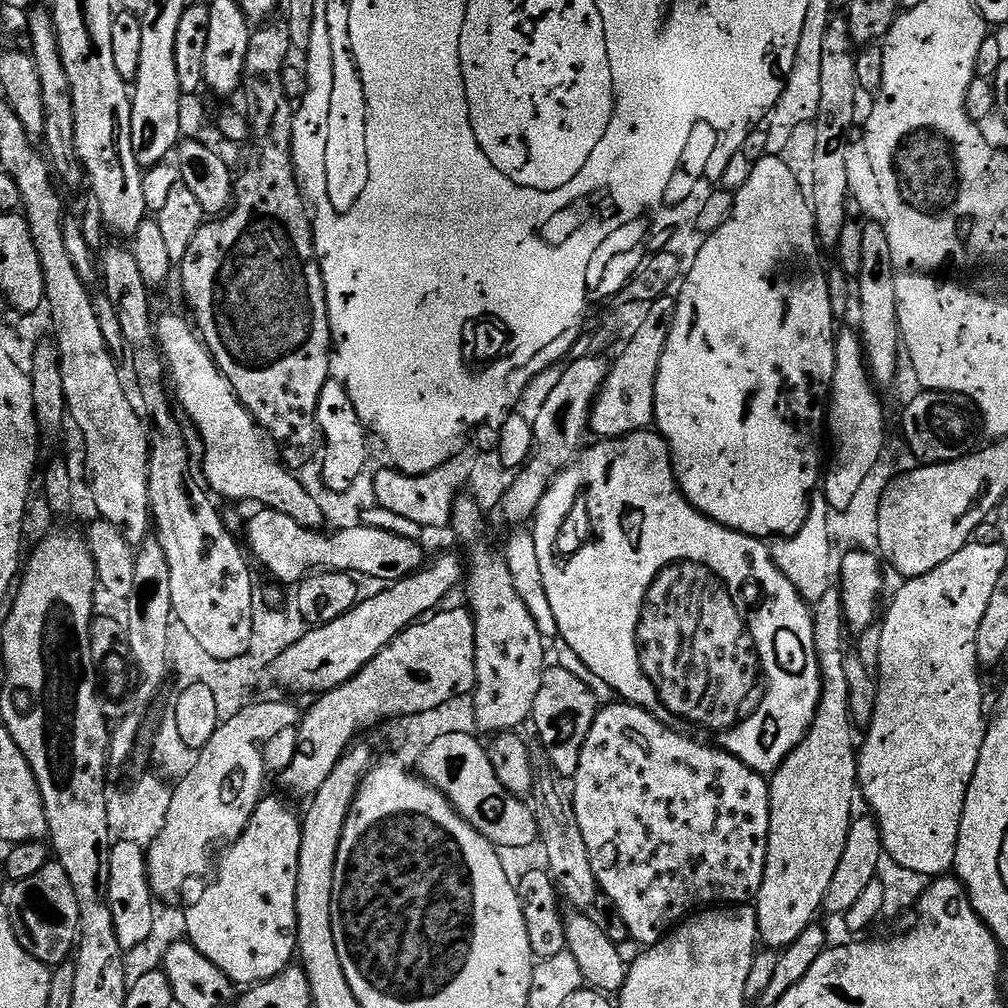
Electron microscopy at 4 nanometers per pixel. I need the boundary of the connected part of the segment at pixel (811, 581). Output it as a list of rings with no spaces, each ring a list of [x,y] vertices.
[[[823,494],[813,495],[804,525],[793,536],[773,539],[770,544],[772,561],[809,604],[818,602],[832,586],[830,576],[834,574],[834,557],[830,548],[829,523],[830,509],[826,498]]]

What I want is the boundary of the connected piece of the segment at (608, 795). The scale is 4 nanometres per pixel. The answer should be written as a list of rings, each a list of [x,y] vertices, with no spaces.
[[[612,702],[607,706],[601,707],[596,714],[596,721],[590,730],[590,734],[586,738],[586,742],[582,746],[582,754],[578,762],[578,770],[574,779],[571,781],[572,792],[570,788],[570,803],[572,809],[576,811],[576,821],[582,830],[582,838],[586,842],[586,850],[590,854],[590,866],[596,875],[596,882],[600,886],[601,893],[606,897],[612,899],[611,907],[622,918],[622,922],[626,922],[628,927],[629,937],[633,941],[637,940],[640,946],[651,946],[665,939],[687,917],[689,914],[695,913],[697,910],[703,909],[705,906],[748,906],[755,901],[756,896],[760,893],[760,887],[764,881],[764,871],[766,870],[766,858],[768,857],[768,831],[770,830],[770,798],[768,797],[768,790],[770,787],[769,781],[765,779],[759,772],[755,772],[753,768],[748,768],[736,756],[731,756],[729,752],[723,752],[721,748],[709,746],[691,736],[681,736],[679,732],[673,732],[660,720],[653,718],[644,708],[637,708],[635,704],[627,702]]]

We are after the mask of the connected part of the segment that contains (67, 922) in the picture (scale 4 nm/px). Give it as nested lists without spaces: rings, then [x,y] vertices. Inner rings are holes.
[[[50,862],[42,866],[38,874],[25,880],[17,880],[11,887],[12,897],[6,901],[6,907],[20,945],[38,962],[49,966],[65,963],[78,944],[80,911],[74,886],[64,867],[58,862]]]

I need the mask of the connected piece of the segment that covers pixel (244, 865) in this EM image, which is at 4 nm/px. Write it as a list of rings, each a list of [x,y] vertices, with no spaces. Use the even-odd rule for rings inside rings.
[[[265,795],[246,830],[223,853],[220,869],[219,864],[215,869],[216,881],[197,898],[184,920],[190,943],[237,985],[255,986],[274,978],[297,955],[296,891],[301,823],[301,817],[295,816],[278,797]]]

